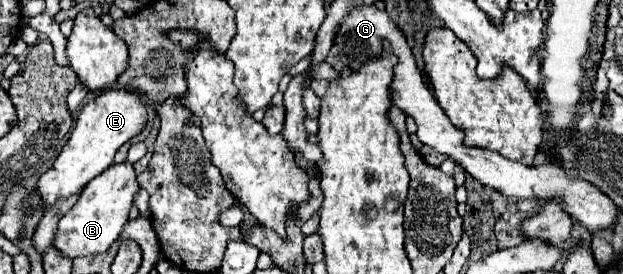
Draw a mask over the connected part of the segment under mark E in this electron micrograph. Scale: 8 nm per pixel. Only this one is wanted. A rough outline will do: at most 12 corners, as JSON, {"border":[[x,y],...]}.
{"border":[[105,90],[79,112],[55,164],[37,180],[45,208],[113,164],[143,130],[131,90]]}

